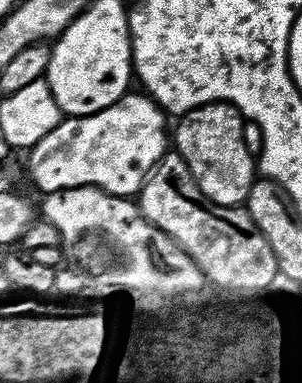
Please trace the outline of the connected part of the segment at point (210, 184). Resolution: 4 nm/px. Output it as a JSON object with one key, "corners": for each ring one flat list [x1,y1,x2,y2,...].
{"corners":[[218,101,218,119,212,111,209,103,200,103,200,111,189,109,187,113,181,114,177,118,178,130,173,130,172,141,176,144,176,152,184,159,184,163,189,167,190,173,194,176,194,182,209,201,214,201,217,205,229,205,231,207,241,206,246,197,250,194,248,186,242,181,238,181,238,175,256,175,256,157,250,154,250,149,246,146,246,129,241,111,234,105,224,101]]}

